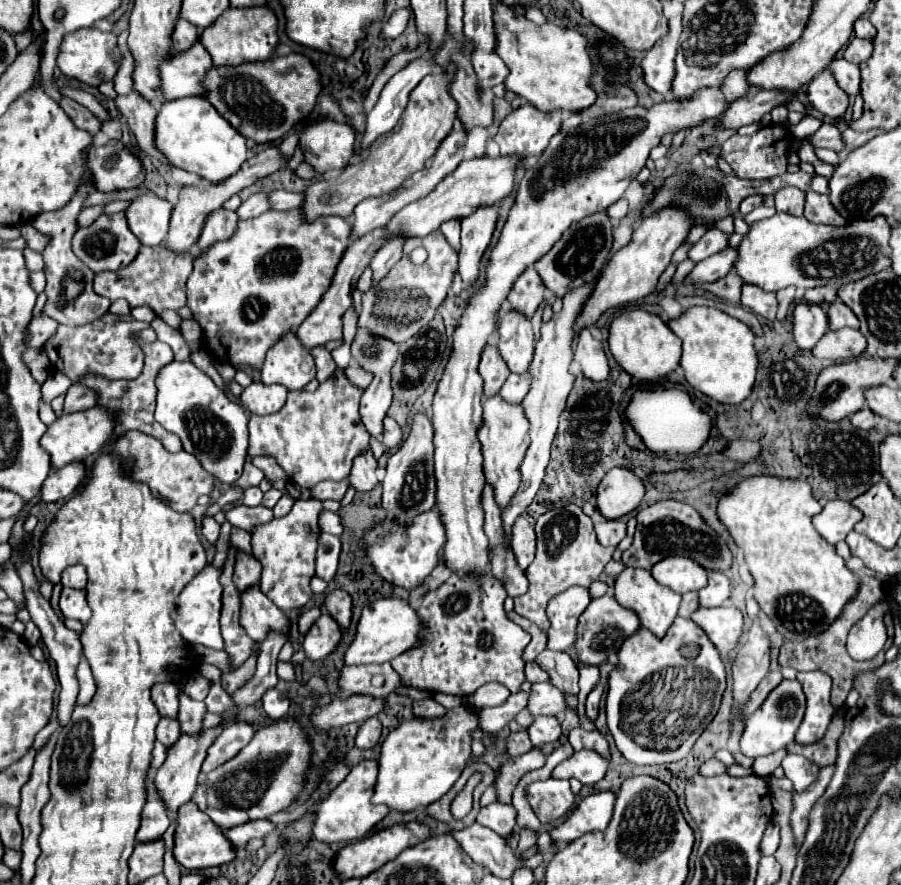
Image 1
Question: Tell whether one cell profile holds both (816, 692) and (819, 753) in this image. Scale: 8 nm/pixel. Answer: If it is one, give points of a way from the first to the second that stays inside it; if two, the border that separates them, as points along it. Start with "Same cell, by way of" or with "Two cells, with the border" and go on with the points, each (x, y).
Two cells, with the border (795, 741), (801, 744), (817, 742), (817, 740), (820, 740), (825, 735), (833, 716), (836, 715)

